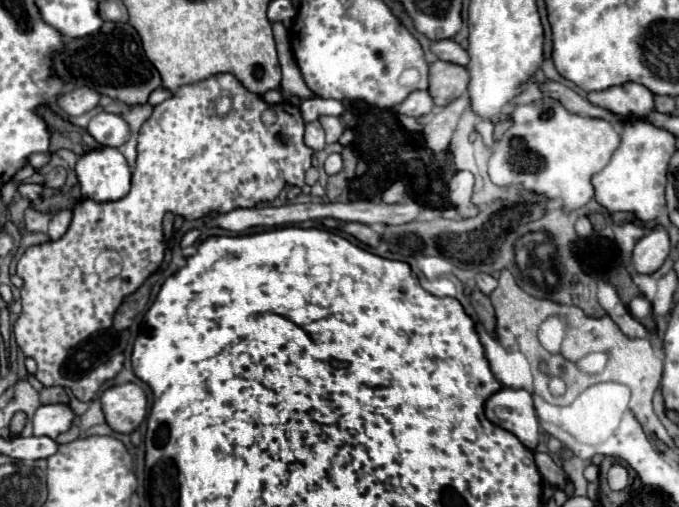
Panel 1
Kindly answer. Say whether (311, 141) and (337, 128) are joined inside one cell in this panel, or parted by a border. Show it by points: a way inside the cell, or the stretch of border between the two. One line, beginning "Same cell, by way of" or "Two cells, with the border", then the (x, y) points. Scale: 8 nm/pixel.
Two cells, with the border (319, 120), (321, 122), (321, 125), (323, 126), (326, 135), (326, 142), (328, 144)

